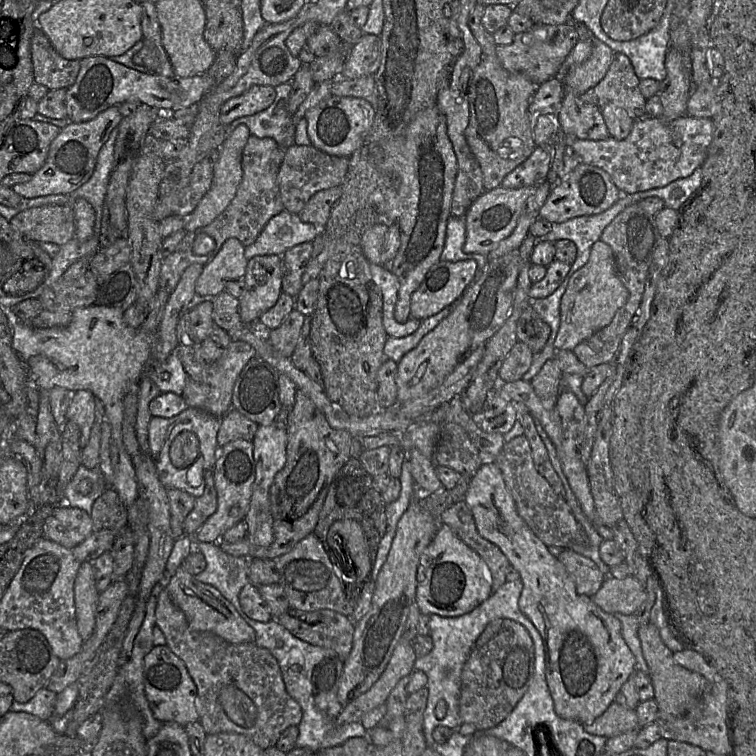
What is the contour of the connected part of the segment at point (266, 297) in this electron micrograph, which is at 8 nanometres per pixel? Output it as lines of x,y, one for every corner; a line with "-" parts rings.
259,255
251,258
246,267
246,289
238,298
241,320
246,325
258,322
263,313
273,307
282,293
283,259
280,255

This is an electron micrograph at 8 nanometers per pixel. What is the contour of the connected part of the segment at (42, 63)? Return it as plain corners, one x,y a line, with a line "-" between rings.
40,29
33,32
30,53
35,83
46,86
48,90
67,89
74,84
80,61
60,56

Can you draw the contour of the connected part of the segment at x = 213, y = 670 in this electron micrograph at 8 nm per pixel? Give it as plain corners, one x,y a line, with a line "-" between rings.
166,588
162,589
158,597
156,624
164,633
167,646
184,662
197,687
199,721
206,734
243,734
265,750
275,747
287,728
300,724
302,709
287,693
278,661
268,649
258,647
255,643
233,644
212,632
192,630
185,614
173,602

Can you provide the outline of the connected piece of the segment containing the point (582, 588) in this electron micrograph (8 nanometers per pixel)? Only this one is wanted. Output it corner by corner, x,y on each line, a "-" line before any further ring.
564,549
557,556
573,579
579,593
592,597
602,586
606,576
590,558
571,549

